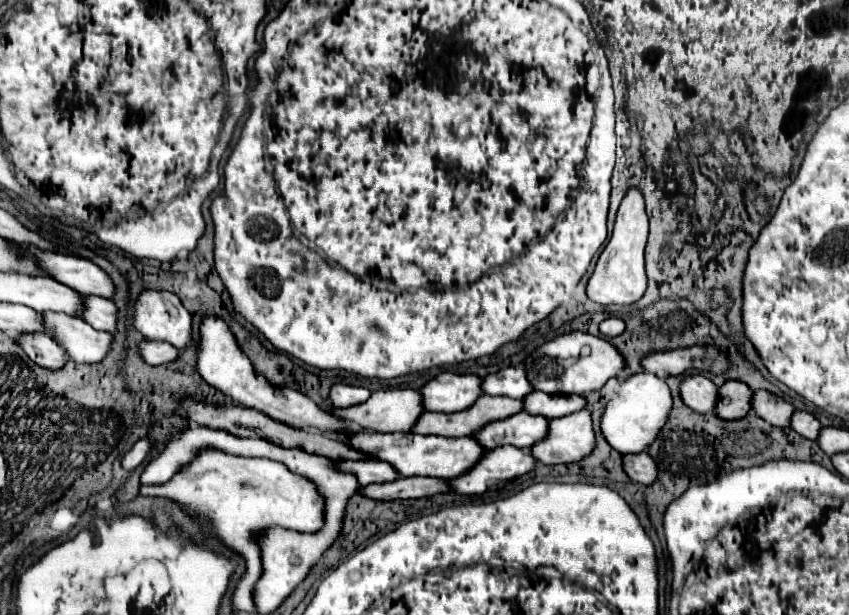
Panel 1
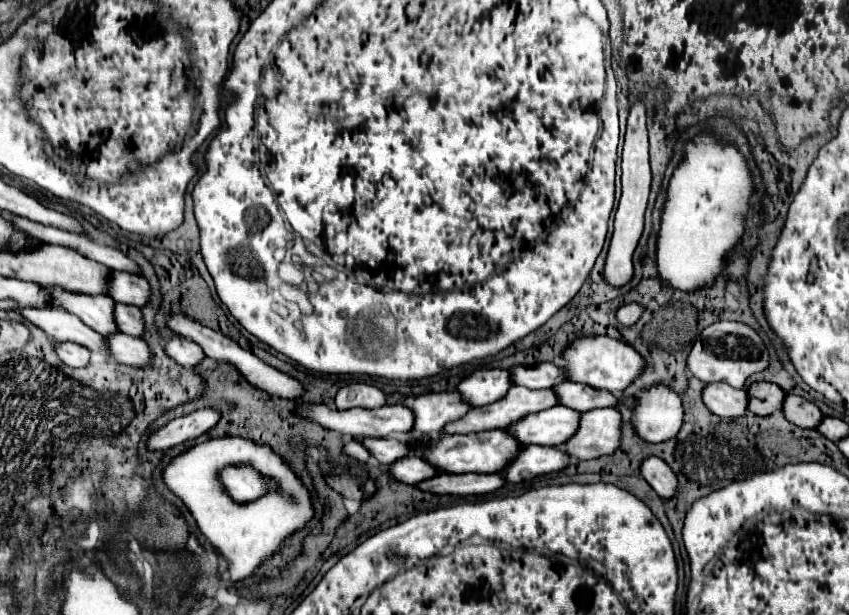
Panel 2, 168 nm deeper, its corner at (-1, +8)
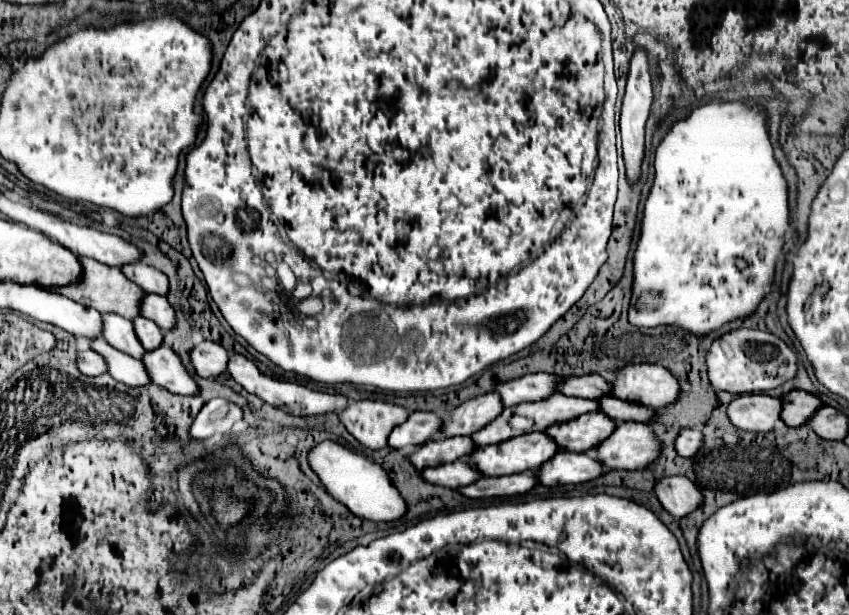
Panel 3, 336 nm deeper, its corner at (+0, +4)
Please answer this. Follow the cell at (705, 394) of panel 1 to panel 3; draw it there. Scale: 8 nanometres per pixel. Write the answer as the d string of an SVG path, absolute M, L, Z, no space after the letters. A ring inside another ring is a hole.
M742 394L728 404L726 414L740 430L768 432L780 420L780 400L764 394Z

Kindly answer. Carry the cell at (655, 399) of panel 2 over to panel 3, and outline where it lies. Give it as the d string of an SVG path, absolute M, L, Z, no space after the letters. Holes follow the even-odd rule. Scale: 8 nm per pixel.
M682 428L674 440L676 452L680 456L694 456L702 446L702 432L698 428Z

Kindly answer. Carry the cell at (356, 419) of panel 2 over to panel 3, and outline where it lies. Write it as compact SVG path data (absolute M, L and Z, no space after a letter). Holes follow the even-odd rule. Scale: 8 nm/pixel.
M410 412L406 422L394 426L388 436L388 446L404 448L404 446L420 446L434 438L440 432L442 420L432 412Z

